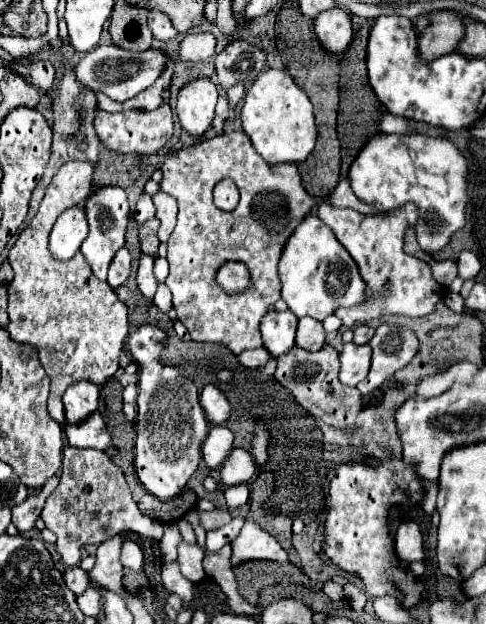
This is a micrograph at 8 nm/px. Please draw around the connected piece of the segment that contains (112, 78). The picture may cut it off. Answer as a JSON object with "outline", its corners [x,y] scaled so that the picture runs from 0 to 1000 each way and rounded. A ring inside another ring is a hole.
{"outline":[[[224,71],[224,74],[200,74],[187,83],[179,83],[175,93],[158,103],[154,115],[158,115],[158,128],[167,135],[175,135],[179,141],[187,141],[191,147],[204,144],[237,163],[257,163],[257,160],[282,154],[286,147],[311,141],[319,135],[319,128],[331,122],[331,112],[340,112],[348,96],[352,96],[352,90],[335,77],[270,83],[270,80],[241,77],[237,71]]]}

